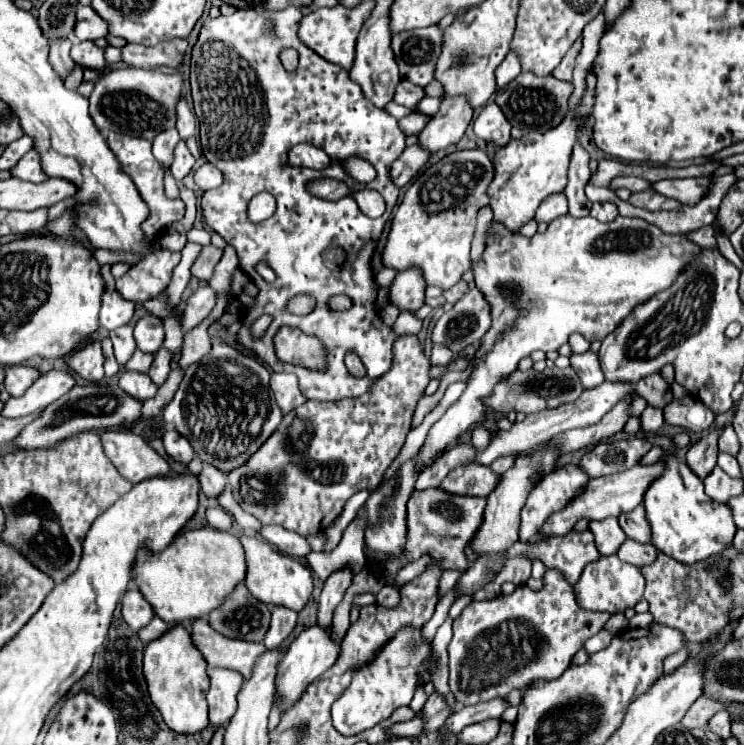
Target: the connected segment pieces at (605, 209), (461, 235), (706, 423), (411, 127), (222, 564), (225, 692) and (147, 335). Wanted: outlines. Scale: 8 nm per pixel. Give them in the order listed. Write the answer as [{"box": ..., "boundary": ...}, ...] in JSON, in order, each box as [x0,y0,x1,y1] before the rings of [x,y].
[{"box":[591,203,617,223],"boundary":[[[593,203],[591,217],[601,223],[609,223],[611,219],[617,217],[617,207],[613,203]]]},{"box":[383,151,495,289],"boundary":[[[455,151],[427,167],[407,189],[393,221],[383,263],[403,271],[411,265],[423,269],[427,285],[451,289],[471,267],[469,247],[475,233],[477,211],[489,205],[487,187],[495,177],[493,159],[481,151]]]},{"box":[663,395,715,433],"boundary":[[[689,395],[681,397],[681,399],[673,399],[663,409],[663,415],[665,415],[667,425],[677,425],[677,427],[683,427],[693,433],[707,431],[715,419],[711,409],[707,409],[701,401],[697,401],[695,397],[689,397]]]},{"box":[399,113,431,135],"boundary":[[[409,113],[407,117],[403,117],[401,121],[399,121],[399,127],[405,131],[405,135],[411,135],[411,133],[419,133],[427,123],[429,123],[429,119],[431,117],[427,117],[427,115],[421,115],[421,113]]]},{"box":[131,527,243,625],"boundary":[[[213,527],[189,529],[177,535],[159,553],[147,547],[139,547],[131,573],[133,583],[139,587],[147,603],[151,603],[155,615],[159,615],[169,625],[183,621],[191,623],[193,619],[205,617],[209,611],[219,607],[219,603],[223,603],[223,599],[229,595],[231,587],[243,581],[243,547],[233,533]]]},{"box":[207,667,243,725],"boundary":[[[207,667],[209,675],[209,691],[207,691],[207,705],[209,705],[209,721],[213,725],[229,723],[231,715],[235,715],[237,707],[237,693],[243,683],[243,675],[231,669],[213,669]]]},{"box":[135,315,163,353],"boundary":[[[145,315],[135,325],[135,343],[141,351],[155,353],[163,345],[163,321],[155,315]]]}]

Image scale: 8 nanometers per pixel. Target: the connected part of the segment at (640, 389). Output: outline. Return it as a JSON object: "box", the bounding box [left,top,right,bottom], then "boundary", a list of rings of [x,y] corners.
{"box":[635,373,673,409],"boundary":[[[659,373],[649,375],[647,379],[641,379],[635,385],[635,393],[639,397],[643,397],[649,407],[657,407],[657,409],[663,409],[673,399],[671,397],[671,387],[663,381],[663,377]]]}

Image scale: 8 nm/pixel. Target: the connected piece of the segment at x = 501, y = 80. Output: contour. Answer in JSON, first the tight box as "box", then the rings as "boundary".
{"box":[495,51,521,87],"boundary":[[[509,51],[495,73],[497,73],[497,87],[505,87],[511,79],[515,79],[521,73],[521,57],[515,51]]]}

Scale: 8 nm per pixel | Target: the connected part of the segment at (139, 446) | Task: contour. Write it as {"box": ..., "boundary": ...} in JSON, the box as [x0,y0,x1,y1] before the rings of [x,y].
{"box":[101,429,171,483],"boundary":[[[113,429],[101,435],[101,445],[109,461],[131,483],[171,473],[165,459],[159,457],[141,435]]]}

